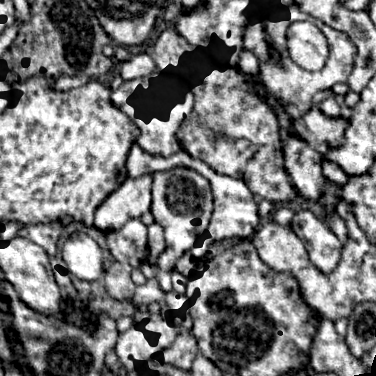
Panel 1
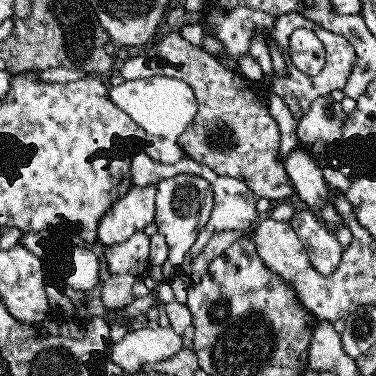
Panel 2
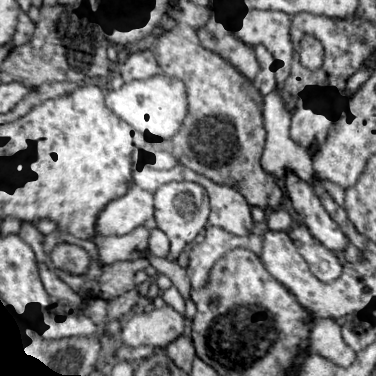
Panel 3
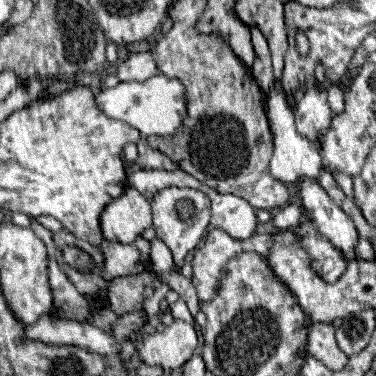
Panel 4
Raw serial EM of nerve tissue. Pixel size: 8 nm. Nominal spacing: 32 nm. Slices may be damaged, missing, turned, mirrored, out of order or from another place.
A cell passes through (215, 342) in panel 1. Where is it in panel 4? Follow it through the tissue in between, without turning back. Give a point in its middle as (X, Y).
(252, 336)

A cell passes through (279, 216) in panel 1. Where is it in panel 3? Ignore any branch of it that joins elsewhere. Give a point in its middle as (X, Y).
(280, 221)

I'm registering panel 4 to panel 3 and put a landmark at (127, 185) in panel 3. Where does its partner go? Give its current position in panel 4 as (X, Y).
(121, 186)

